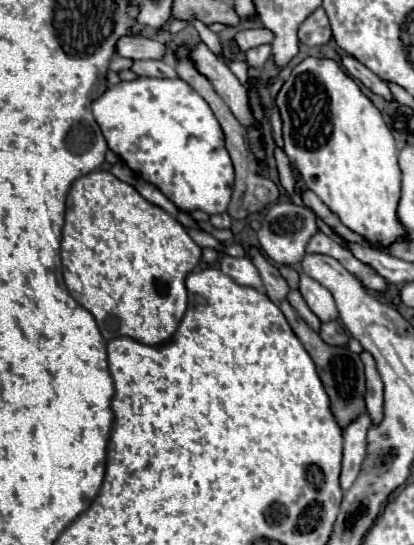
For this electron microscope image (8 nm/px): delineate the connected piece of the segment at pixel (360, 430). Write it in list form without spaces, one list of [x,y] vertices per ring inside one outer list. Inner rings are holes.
[[[358,415],[350,425],[344,429],[344,459],[342,459],[342,475],[340,475],[340,485],[342,489],[350,489],[354,485],[362,461],[366,459],[366,433],[370,427],[370,417]]]

